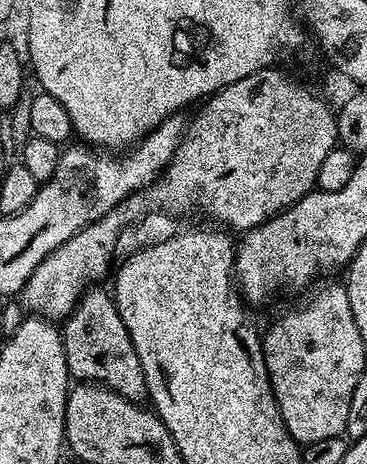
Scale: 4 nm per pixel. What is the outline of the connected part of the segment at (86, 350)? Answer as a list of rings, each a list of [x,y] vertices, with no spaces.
[[[102,288],[87,289],[61,323],[66,367],[71,379],[106,386],[129,402],[141,403],[146,398],[146,381],[144,368],[140,368],[140,356],[136,356],[136,348],[132,348],[128,328],[124,328],[124,320],[120,320],[111,291],[98,289]]]

